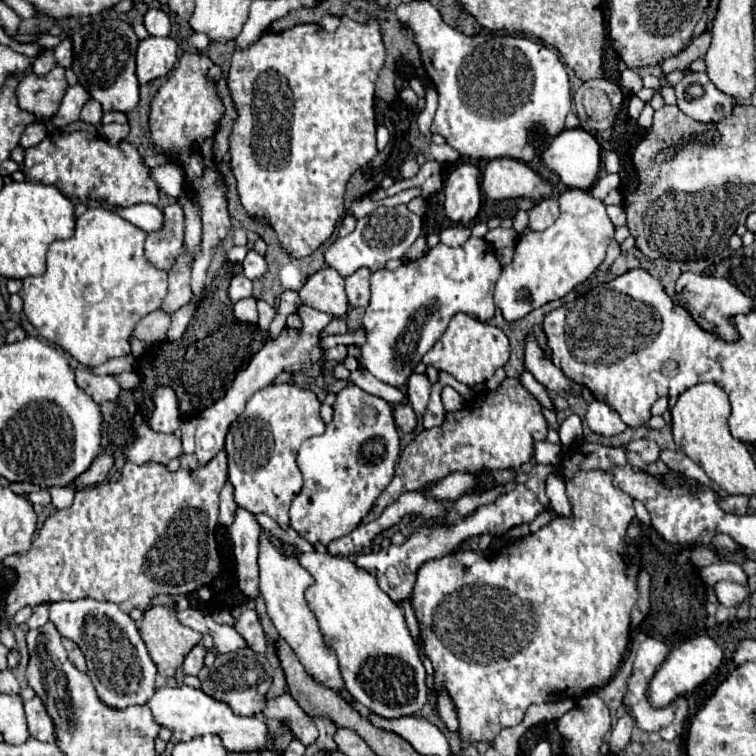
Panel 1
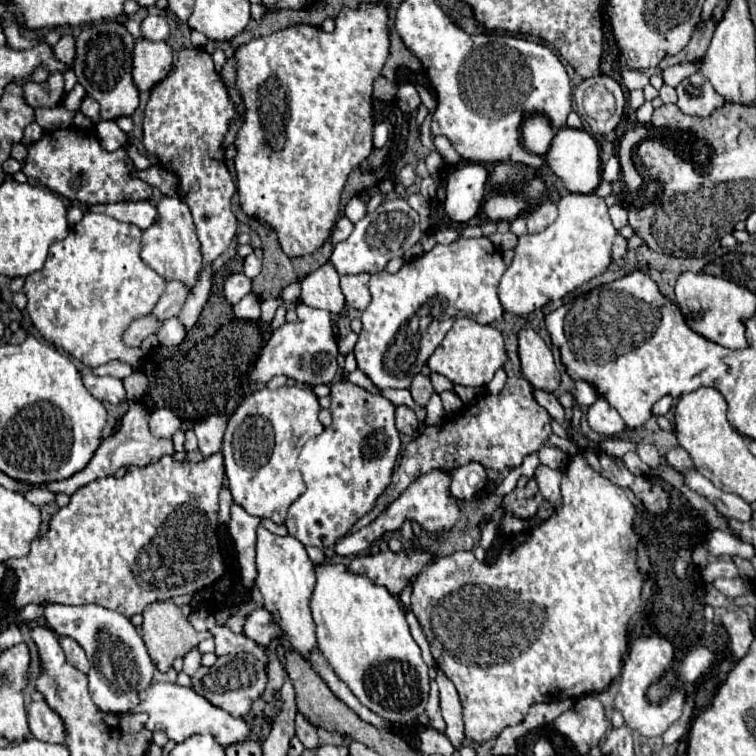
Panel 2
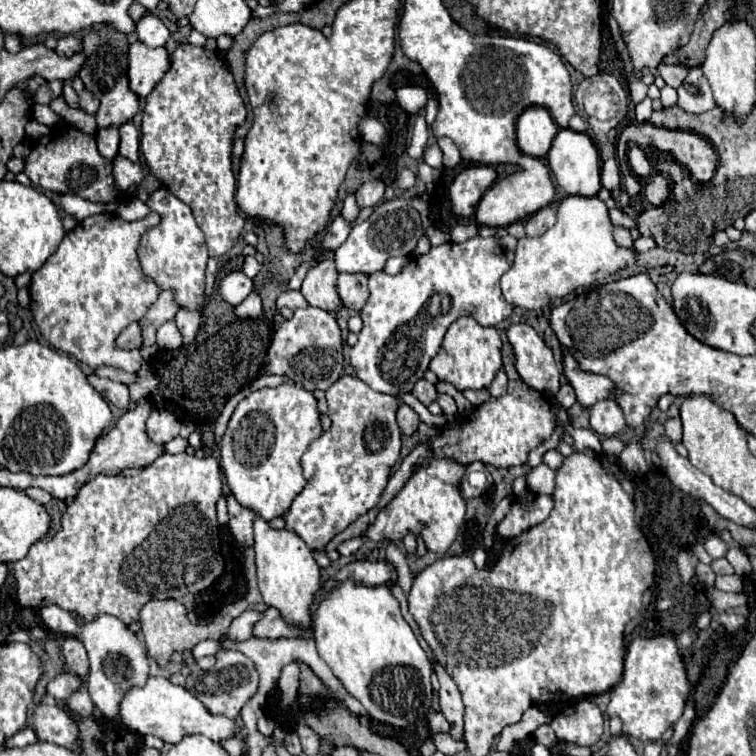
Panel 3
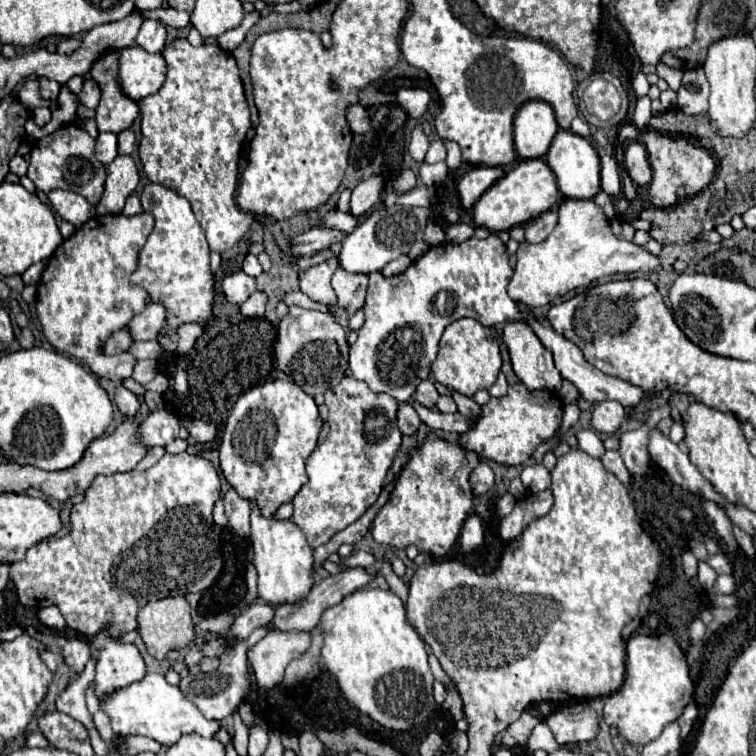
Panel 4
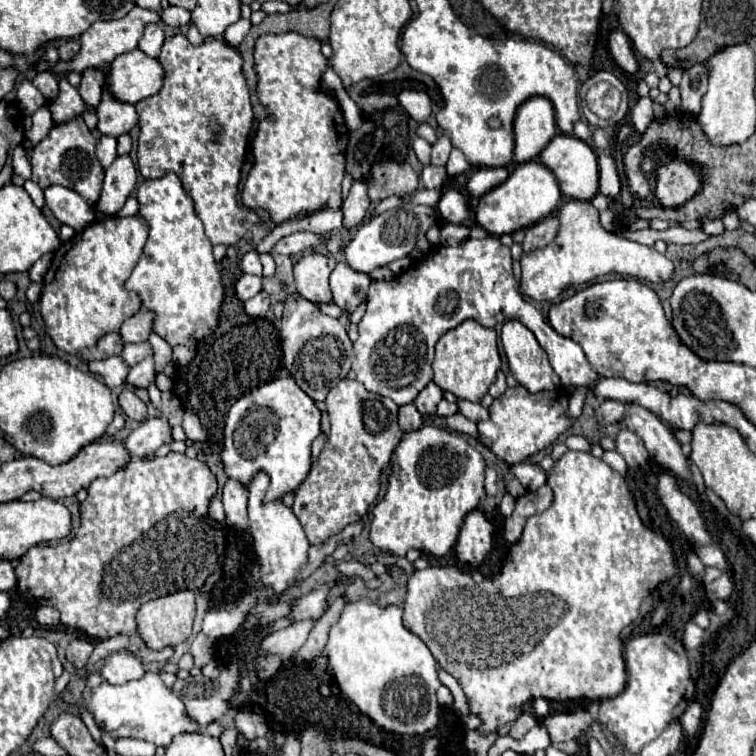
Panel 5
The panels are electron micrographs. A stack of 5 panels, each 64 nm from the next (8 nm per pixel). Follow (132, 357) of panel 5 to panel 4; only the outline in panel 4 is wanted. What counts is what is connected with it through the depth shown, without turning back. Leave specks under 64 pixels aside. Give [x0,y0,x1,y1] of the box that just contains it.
[130,340,162,360]

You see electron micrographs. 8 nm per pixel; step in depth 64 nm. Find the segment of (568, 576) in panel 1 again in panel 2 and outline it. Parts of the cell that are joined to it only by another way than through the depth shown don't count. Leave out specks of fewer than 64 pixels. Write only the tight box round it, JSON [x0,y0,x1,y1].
[412,458,650,742]

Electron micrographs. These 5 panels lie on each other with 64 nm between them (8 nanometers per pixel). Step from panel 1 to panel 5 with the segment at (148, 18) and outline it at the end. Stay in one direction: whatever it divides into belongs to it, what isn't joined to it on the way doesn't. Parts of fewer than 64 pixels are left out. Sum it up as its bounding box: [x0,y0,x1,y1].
[138,22,164,58]

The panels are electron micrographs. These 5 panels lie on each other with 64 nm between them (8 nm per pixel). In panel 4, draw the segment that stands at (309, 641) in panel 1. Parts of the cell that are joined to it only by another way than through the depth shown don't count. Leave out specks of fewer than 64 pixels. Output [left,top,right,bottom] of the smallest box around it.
[252,504,316,604]

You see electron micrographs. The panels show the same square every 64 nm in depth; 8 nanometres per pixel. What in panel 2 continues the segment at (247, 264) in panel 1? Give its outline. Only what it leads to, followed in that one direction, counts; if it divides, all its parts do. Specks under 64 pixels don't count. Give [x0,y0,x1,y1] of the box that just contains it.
[244,254,262,280]

